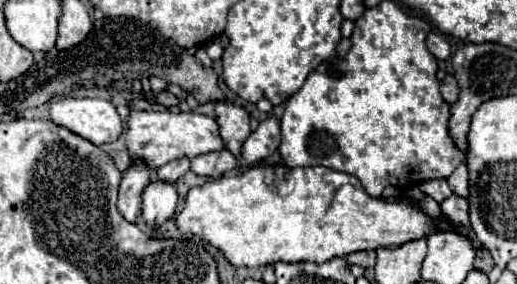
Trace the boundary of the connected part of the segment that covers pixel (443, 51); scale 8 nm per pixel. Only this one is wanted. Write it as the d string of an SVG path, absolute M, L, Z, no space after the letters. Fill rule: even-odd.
M430 33L426 37L426 47L436 59L446 59L450 55L450 45L448 45L446 37L440 33Z

